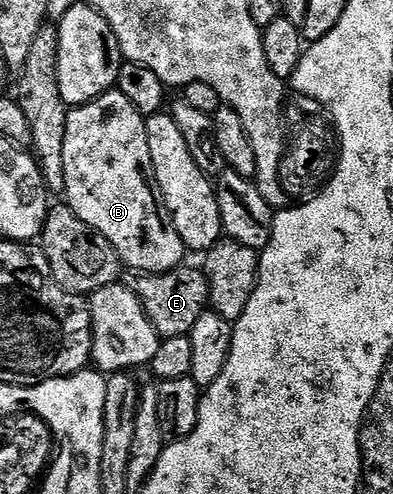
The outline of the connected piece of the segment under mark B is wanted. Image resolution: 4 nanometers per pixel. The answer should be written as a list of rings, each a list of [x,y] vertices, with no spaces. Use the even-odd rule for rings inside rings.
[[[115,88],[107,90],[102,96],[98,96],[92,102],[87,102],[84,106],[73,106],[69,109],[66,120],[66,144],[62,144],[62,164],[64,165],[63,197],[66,199],[66,205],[86,224],[93,226],[102,236],[106,236],[106,240],[110,240],[110,244],[116,249],[116,255],[125,267],[133,266],[136,270],[145,270],[145,275],[151,276],[175,271],[176,267],[185,261],[186,247],[182,236],[178,236],[174,228],[172,213],[169,212],[168,205],[164,202],[164,193],[154,185],[156,173],[150,156],[150,144],[146,140],[145,115],[140,114],[138,108],[134,108],[134,104],[130,104],[130,100],[126,100],[126,96],[122,96],[120,90]]]

